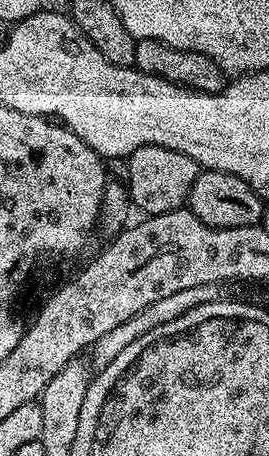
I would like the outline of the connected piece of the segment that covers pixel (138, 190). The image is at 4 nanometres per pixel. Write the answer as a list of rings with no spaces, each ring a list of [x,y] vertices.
[[[141,146],[126,157],[127,177],[125,183],[129,189],[129,199],[136,209],[140,208],[147,216],[160,216],[172,212],[187,204],[193,190],[193,182],[199,177],[200,166],[177,150],[161,146]]]

